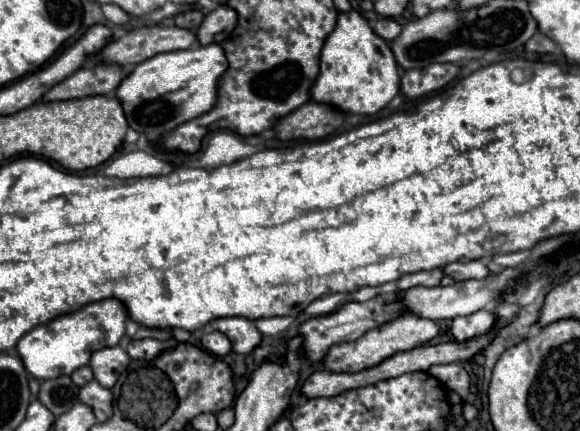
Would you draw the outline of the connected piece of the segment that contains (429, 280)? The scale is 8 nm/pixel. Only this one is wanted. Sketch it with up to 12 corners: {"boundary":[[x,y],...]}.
{"boundary":[[440,268],[412,272],[396,280],[400,290],[438,286]]}

